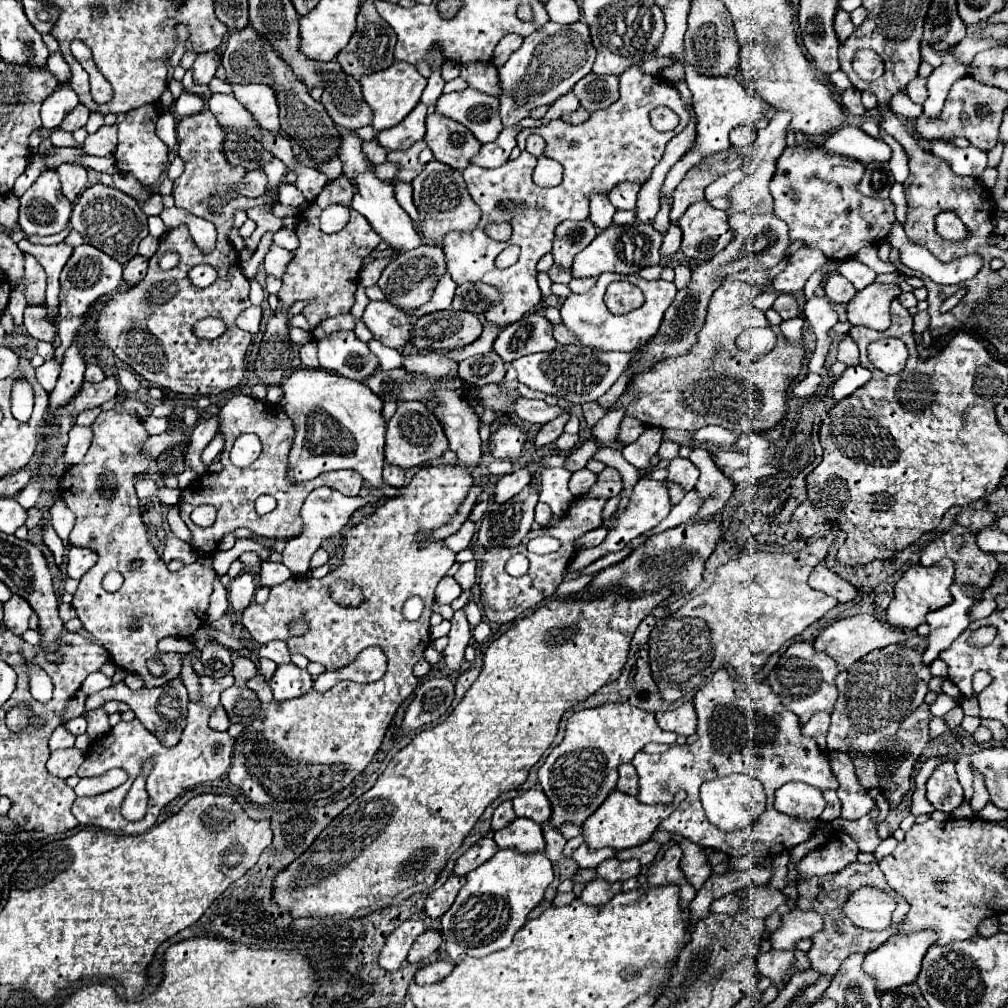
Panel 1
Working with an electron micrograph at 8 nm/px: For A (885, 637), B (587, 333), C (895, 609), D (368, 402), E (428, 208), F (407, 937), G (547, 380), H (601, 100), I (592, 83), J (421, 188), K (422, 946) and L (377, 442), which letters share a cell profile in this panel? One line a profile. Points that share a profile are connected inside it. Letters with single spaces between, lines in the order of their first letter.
A
B
C
D L
E J
F
G
H I
K

